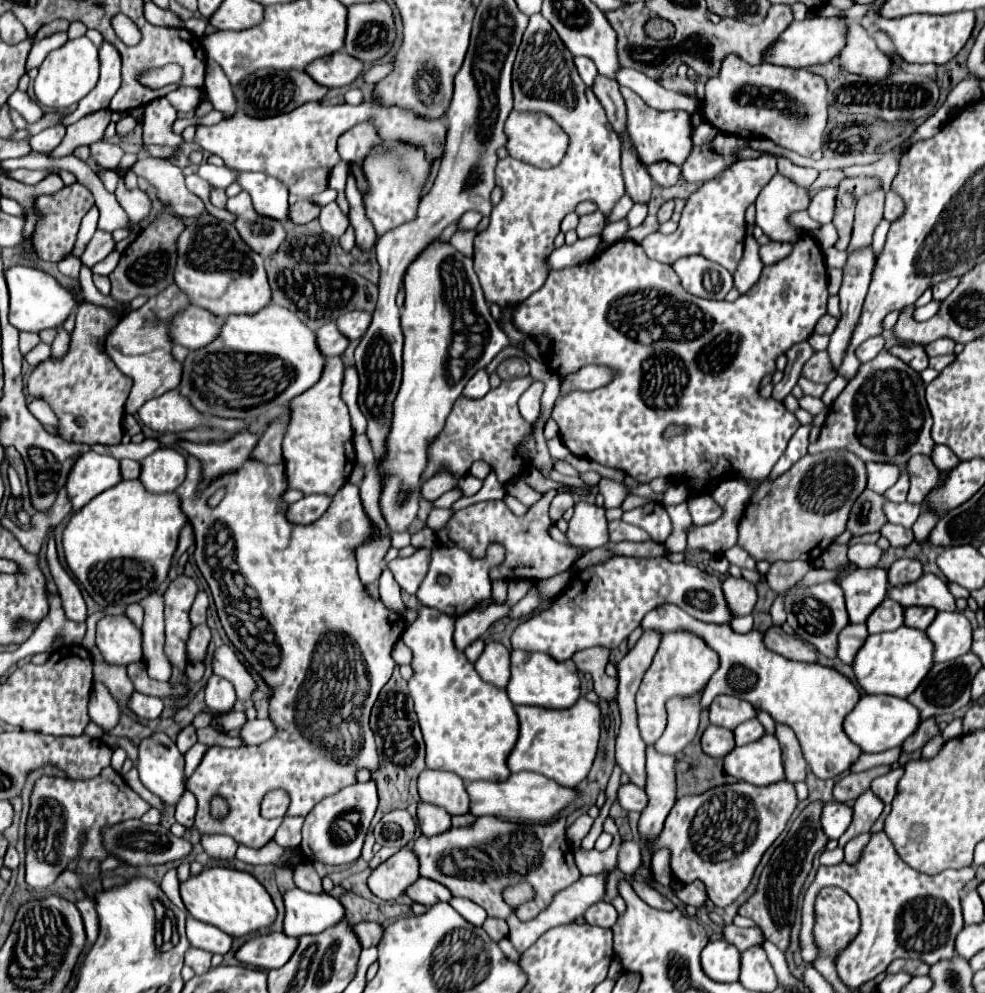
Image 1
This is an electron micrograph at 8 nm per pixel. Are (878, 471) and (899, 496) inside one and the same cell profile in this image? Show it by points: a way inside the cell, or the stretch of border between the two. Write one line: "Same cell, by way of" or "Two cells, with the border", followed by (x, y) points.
Two cells, with the border (884, 495), (884, 493), (887, 490), (889, 490), (889, 488), (892, 488), (897, 483), (897, 480), (899, 480), (902, 472), (902, 468)

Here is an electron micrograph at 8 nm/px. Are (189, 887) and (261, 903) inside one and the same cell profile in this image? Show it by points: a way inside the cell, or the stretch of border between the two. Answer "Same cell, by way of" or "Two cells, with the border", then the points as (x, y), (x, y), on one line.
Same cell, by way of (254, 904)

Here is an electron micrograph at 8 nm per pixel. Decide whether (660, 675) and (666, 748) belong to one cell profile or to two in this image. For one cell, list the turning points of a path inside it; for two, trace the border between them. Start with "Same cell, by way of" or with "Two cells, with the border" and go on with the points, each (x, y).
Two cells, with the border (654, 745), (663, 735), (668, 724), (666, 703), (676, 695), (696, 695), (697, 692), (704, 690)

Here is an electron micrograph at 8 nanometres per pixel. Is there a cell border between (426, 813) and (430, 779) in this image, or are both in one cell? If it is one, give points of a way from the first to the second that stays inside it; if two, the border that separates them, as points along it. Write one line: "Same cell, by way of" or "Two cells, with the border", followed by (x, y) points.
Two cells, with the border (420, 801), (425, 801), (429, 804), (435, 804), (435, 806), (441, 806), (441, 808), (444, 808), (451, 815)

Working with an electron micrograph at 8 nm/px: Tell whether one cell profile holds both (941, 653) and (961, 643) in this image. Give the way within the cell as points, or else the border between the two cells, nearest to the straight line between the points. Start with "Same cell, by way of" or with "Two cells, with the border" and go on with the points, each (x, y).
Same cell, by way of (953, 651)

